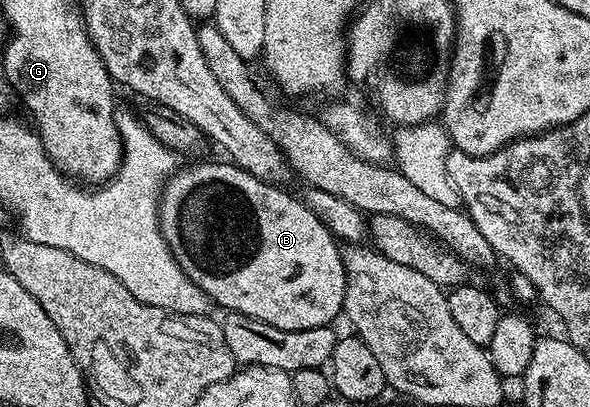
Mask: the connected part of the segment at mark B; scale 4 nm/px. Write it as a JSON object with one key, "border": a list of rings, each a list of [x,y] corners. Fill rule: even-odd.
{"border":[[[232,161],[224,162],[197,163],[194,167],[182,166],[174,171],[169,182],[165,184],[165,190],[161,193],[159,212],[161,235],[168,241],[173,259],[181,266],[183,273],[187,273],[187,277],[191,277],[191,281],[195,281],[195,285],[199,285],[199,289],[203,289],[203,293],[207,293],[209,300],[216,306],[218,303],[219,306],[226,307],[224,309],[226,312],[250,315],[252,319],[258,319],[267,325],[275,325],[275,329],[298,331],[299,329],[330,326],[334,322],[332,319],[336,315],[342,314],[347,289],[345,266],[341,260],[342,248],[339,246],[338,240],[334,239],[333,235],[321,224],[319,217],[315,217],[315,213],[311,213],[311,209],[307,209],[307,205],[301,203],[296,194],[288,195],[284,186],[267,185],[263,181],[251,177],[251,173],[247,173],[242,167],[236,167]]]}

